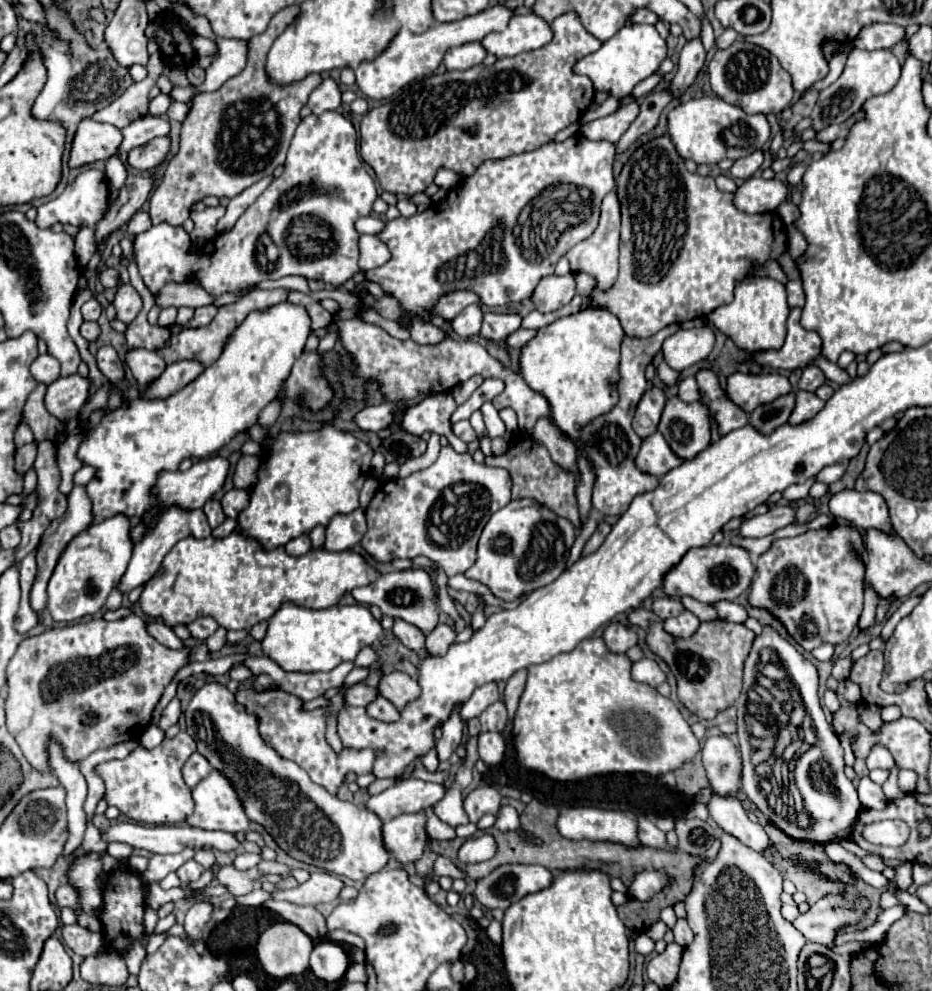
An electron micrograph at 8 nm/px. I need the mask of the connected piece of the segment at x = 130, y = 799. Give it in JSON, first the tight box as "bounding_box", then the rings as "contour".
{"bounding_box":[94,731,196,825],"contour":[[[180,731],[172,739],[164,739],[154,749],[144,749],[138,745],[128,757],[112,759],[100,763],[94,771],[104,781],[106,791],[104,799],[108,805],[114,805],[132,821],[164,825],[164,823],[182,823],[190,811],[194,811],[192,791],[182,779],[182,767],[186,759],[196,751],[194,739]]]}

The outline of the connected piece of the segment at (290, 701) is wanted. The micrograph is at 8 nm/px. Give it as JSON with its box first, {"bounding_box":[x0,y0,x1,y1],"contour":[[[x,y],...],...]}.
{"bounding_box":[236,679,374,791],"contour":[[[246,679],[240,693],[236,695],[238,703],[242,703],[250,713],[254,713],[260,721],[260,731],[262,737],[266,739],[266,743],[270,743],[270,747],[274,747],[282,757],[286,759],[294,759],[308,775],[314,783],[326,787],[328,791],[338,791],[338,787],[344,783],[346,773],[356,771],[356,773],[370,773],[372,765],[374,765],[374,751],[370,749],[362,749],[362,751],[354,751],[354,749],[344,749],[342,753],[334,753],[330,749],[330,745],[326,743],[326,721],[324,721],[324,709],[314,709],[308,713],[300,711],[302,701],[282,689],[270,689],[264,693],[256,693],[250,689],[252,679]]]}

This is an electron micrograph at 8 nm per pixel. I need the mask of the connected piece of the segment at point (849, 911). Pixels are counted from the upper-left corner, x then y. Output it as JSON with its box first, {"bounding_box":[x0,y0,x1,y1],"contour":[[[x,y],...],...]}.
{"bounding_box":[794,895,868,945],"contour":[[[830,895],[818,901],[808,913],[800,915],[794,925],[808,941],[834,945],[832,939],[842,925],[858,925],[868,901],[854,895]]]}

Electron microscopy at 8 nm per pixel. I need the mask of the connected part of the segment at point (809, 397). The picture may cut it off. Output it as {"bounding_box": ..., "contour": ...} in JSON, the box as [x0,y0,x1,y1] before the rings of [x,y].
{"bounding_box":[790,391,824,423],"contour":[[[796,391],[796,407],[790,415],[790,423],[804,423],[806,419],[812,419],[822,407],[824,407],[824,401],[816,397],[816,393]]]}

